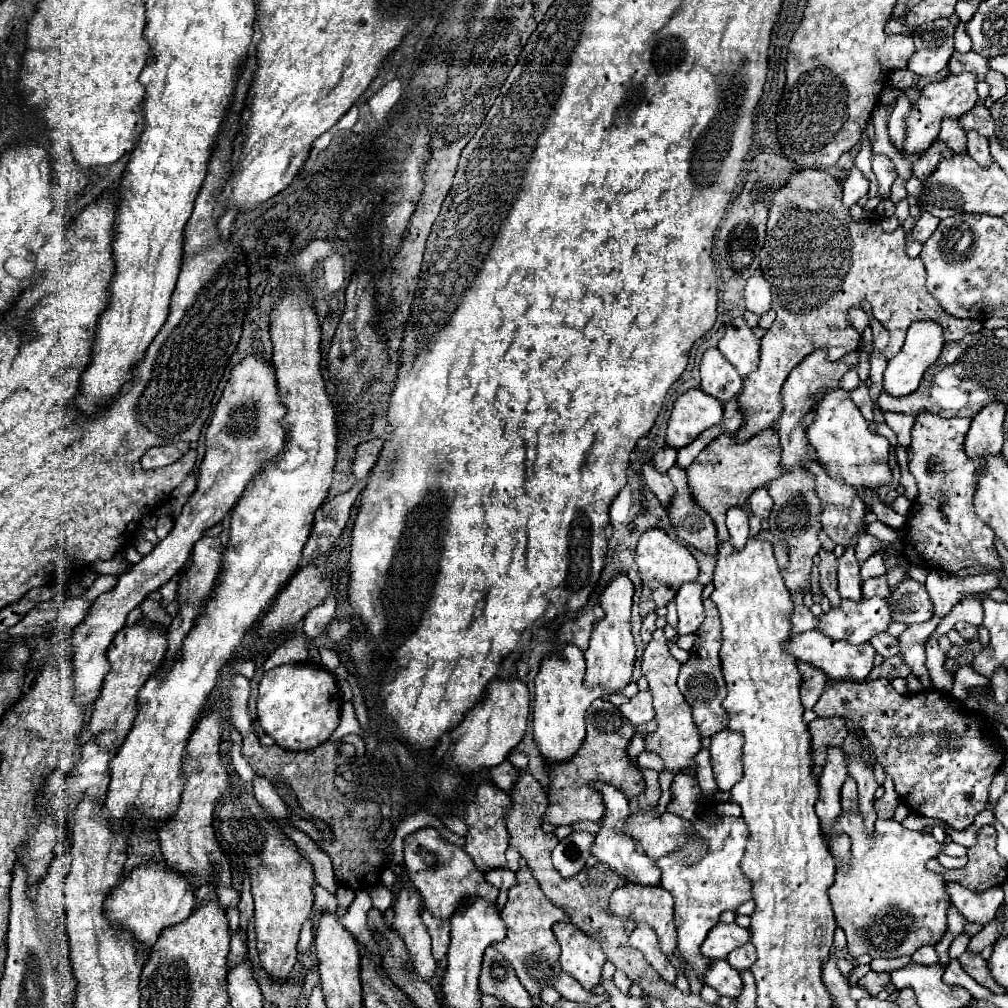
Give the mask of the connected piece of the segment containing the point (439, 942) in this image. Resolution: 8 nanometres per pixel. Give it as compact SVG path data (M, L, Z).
M422 912L422 920L432 936L432 956L436 960L442 960L448 952L448 944L450 944L450 920L442 920L432 916L432 912Z

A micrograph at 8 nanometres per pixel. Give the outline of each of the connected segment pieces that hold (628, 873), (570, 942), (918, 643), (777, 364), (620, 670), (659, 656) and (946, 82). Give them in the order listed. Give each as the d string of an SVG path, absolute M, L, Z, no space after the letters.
M590 784L594 790L598 790L602 794L604 800L604 818L600 822L600 830L594 836L594 844L590 846L590 852L606 866L610 866L614 872L626 876L626 880L636 882L636 884L660 884L660 870L656 866L656 862L652 858L648 858L646 854L636 852L634 840L630 836L624 834L624 820L630 814L628 808L628 798L612 788L610 784Z
M558 922L552 930L562 948L562 970L576 978L586 990L592 990L600 982L602 966L606 962L602 944L598 944L598 940L592 936L586 938L586 934L580 928L574 928L570 922Z
M930 618L928 622L922 624L910 624L900 636L898 636L898 648L900 648L900 656L904 658L904 662L910 666L912 674L918 676L918 680L922 682L924 688L934 688L930 674L924 666L926 654L924 654L924 642L928 640L928 636L936 630L936 626L940 624L940 618Z
M796 170L784 188L780 188L770 204L766 242L760 250L760 268L764 278L772 286L772 308L776 310L776 320L762 336L760 344L760 366L750 376L744 378L742 390L738 394L738 406L744 416L742 428L734 432L738 442L744 442L768 428L778 420L782 412L780 388L802 356L818 348L828 350L830 360L840 360L846 352L856 350L856 330L848 322L848 310L852 306L862 306L862 300L872 304L874 318L890 332L890 344L884 350L884 356L890 360L904 344L906 330L916 320L934 320L944 328L946 342L964 338L966 334L980 332L982 320L962 320L940 308L938 300L926 290L926 270L922 260L910 260L904 252L904 230L896 228L894 232L884 232L882 226L874 220L854 220L850 210L842 204L842 184L828 174L826 170Z
M618 574L608 582L608 586L600 594L600 606L604 610L604 618L594 624L588 648L584 652L586 658L586 684L588 686L604 686L608 694L622 690L632 676L636 648L630 632L630 608L632 608L634 584L626 574Z
M654 630L652 632L652 640L646 644L644 648L644 656L642 656L642 672L650 684L650 692L654 696L654 712L656 712L656 722L658 728L650 734L646 734L646 748L660 754L666 770L678 774L684 772L684 768L692 766L696 768L696 762L692 760L694 754L700 750L700 734L696 730L696 724L692 720L692 710L686 704L684 696L680 694L678 686L676 686L676 678L678 678L678 670L680 670L680 662L676 662L670 656L670 650L666 646L666 636L662 630Z
M962 72L956 76L946 76L940 82L930 82L922 88L918 102L912 106L910 114L906 116L906 140L904 140L904 152L908 154L922 154L938 136L940 132L940 118L942 116L962 116L968 110L974 108L978 94L976 94L976 78L972 72Z

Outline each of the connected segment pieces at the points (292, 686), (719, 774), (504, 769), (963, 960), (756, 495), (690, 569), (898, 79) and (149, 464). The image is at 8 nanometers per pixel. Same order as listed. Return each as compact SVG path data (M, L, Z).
M284 664L264 672L258 686L258 722L280 748L306 750L328 740L340 722L342 694L334 676L314 664Z
M722 730L712 736L712 768L718 786L734 786L742 778L742 734Z
M504 760L500 766L490 768L490 778L500 790L510 790L516 776L518 776L518 770L508 760Z
M964 952L964 954L960 954L958 962L962 964L966 974L970 974L978 984L986 986L990 992L994 992L994 994L1004 994L1006 992L1006 990L1002 990L1002 986L998 986L994 982L994 978L990 976L990 972L986 968L986 960L978 952Z
M766 488L754 490L754 492L750 494L750 498L748 498L748 506L750 506L750 510L752 510L758 518L768 518L768 514L770 514L770 510L772 510L772 498L770 498L768 490L766 490Z
M652 528L646 530L640 540L638 540L638 548L636 548L636 564L638 564L638 572L642 578L642 594L640 594L640 616L646 616L648 612L666 606L678 592L678 588L684 582L696 580L698 576L698 562L696 558L690 554L690 550L680 544L676 538L668 536L664 530Z
M908 68L906 70L894 70L890 74L890 84L894 88L900 88L900 90L908 90L908 88L916 86L916 82L918 82L918 76L914 72L910 72Z
M184 441L150 448L146 451L146 454L142 456L142 468L144 468L144 470L150 470L150 468L160 468L160 466L174 464L174 462L176 462L178 458L182 458L189 449L189 443Z

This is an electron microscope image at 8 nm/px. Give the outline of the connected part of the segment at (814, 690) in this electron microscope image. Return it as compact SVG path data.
M798 662L798 670L802 676L802 684L800 684L802 706L806 710L812 710L812 706L818 702L818 696L824 690L824 684L828 678L820 670L814 670L810 664L804 664L804 662Z

